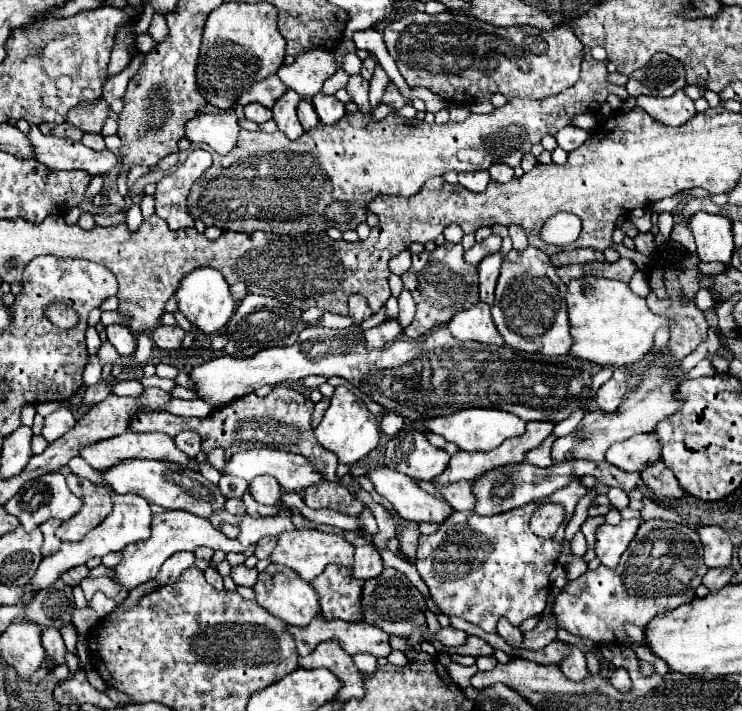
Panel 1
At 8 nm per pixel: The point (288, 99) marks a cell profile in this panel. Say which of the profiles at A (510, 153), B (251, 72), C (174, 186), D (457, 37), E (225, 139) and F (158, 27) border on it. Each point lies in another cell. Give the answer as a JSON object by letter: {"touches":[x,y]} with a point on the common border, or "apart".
{"A":{"touches":[287,135]},"B":"apart","C":"apart","D":"apart","E":"apart","F":"apart"}

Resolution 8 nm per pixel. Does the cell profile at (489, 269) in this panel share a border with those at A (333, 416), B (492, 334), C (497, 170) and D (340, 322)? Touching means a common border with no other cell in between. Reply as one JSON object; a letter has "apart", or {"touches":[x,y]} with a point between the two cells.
{"A":"apart","B":{"touches":[485,302]},"C":"apart","D":"apart"}

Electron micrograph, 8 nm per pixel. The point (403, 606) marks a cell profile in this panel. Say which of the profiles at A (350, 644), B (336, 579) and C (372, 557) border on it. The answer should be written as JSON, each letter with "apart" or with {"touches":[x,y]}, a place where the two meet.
{"A":{"touches":[375,626]},"B":{"touches":[359,600]},"C":{"touches":[375,576]}}

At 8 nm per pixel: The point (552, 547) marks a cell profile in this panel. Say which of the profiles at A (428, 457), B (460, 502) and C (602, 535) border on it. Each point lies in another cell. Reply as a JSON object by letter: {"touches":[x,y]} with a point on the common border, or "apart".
{"A":"apart","B":{"touches":[463,510]},"C":"apart"}

